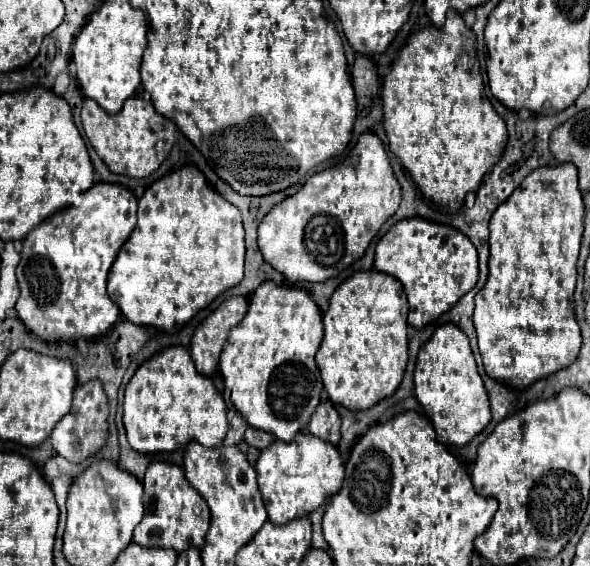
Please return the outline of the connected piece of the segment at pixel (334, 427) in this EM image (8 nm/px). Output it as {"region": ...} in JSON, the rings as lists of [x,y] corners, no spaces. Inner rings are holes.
{"region":[[[322,401],[316,407],[308,427],[310,427],[312,435],[316,435],[332,445],[338,445],[338,441],[340,441],[340,415],[336,413],[336,409],[330,401]]]}

